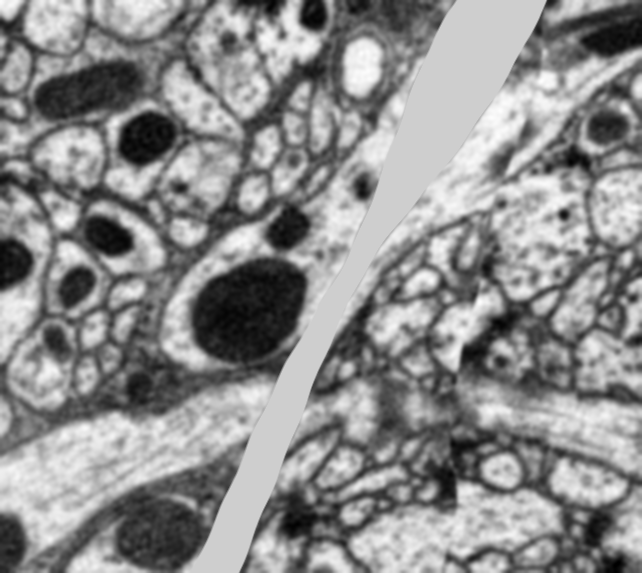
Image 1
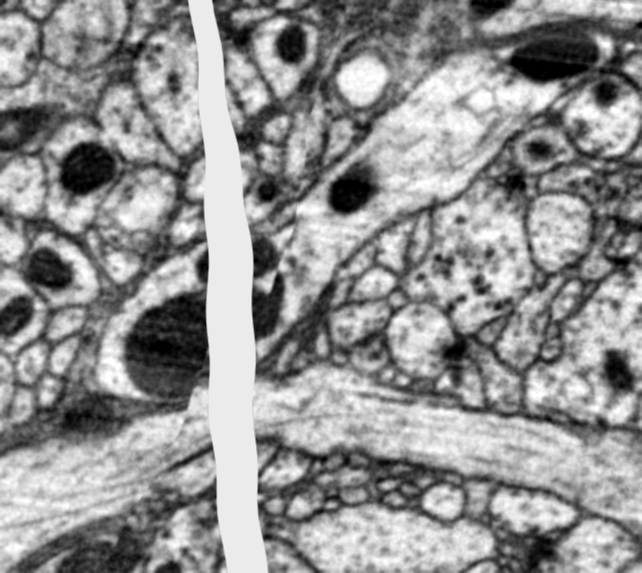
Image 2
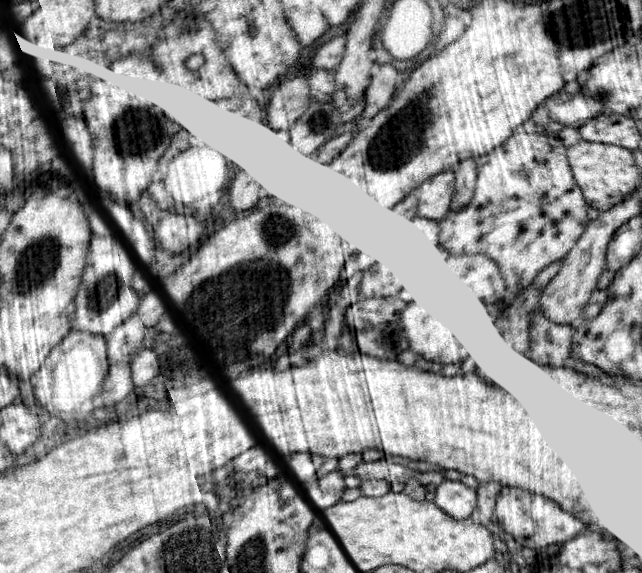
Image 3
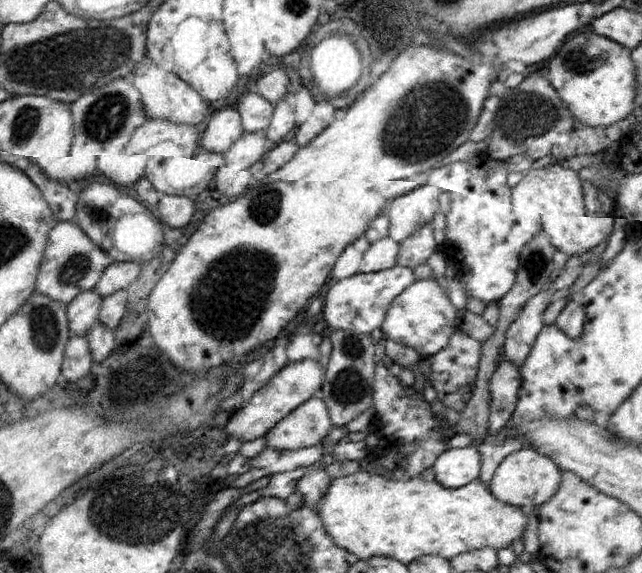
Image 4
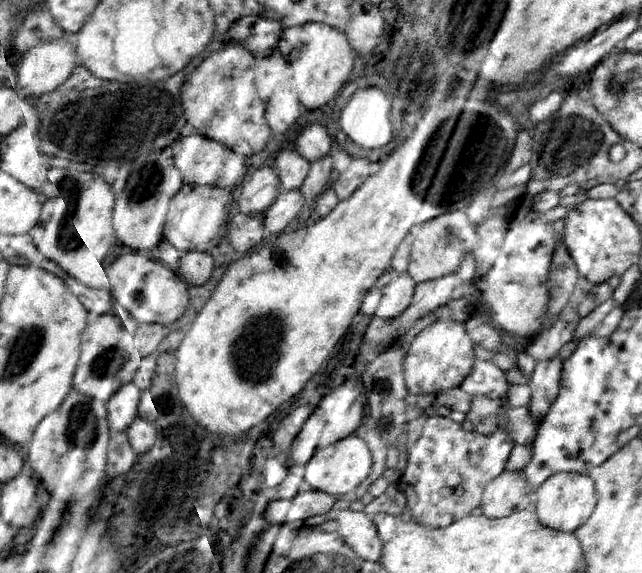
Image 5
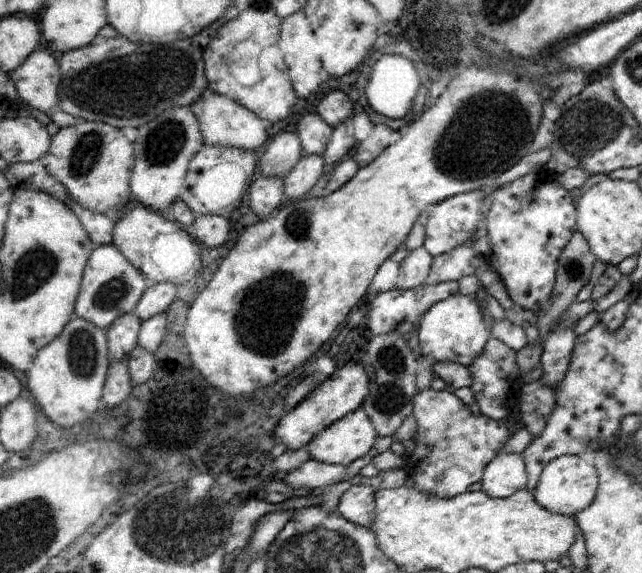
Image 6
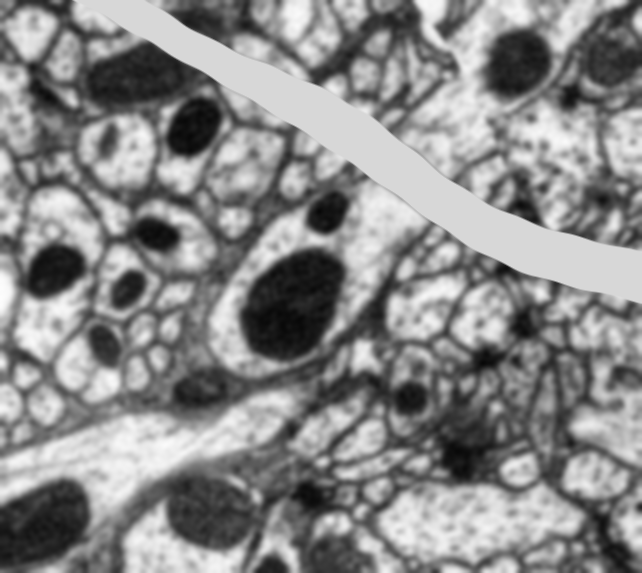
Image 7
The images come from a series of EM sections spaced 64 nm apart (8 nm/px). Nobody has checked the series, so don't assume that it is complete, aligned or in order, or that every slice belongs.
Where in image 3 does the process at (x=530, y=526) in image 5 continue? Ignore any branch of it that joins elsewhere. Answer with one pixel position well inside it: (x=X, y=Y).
(x=421, y=537)

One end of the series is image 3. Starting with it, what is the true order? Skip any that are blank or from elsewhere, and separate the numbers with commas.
3, 2, 1, 7, 4, 6, 5

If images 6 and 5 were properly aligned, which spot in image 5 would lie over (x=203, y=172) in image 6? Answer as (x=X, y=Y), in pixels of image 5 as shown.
(x=184, y=208)

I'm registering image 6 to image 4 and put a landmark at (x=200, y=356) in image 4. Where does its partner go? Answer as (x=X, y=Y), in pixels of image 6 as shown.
(x=239, y=373)

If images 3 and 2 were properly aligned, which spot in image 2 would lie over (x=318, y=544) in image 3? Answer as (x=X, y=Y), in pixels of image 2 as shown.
(x=275, y=563)

